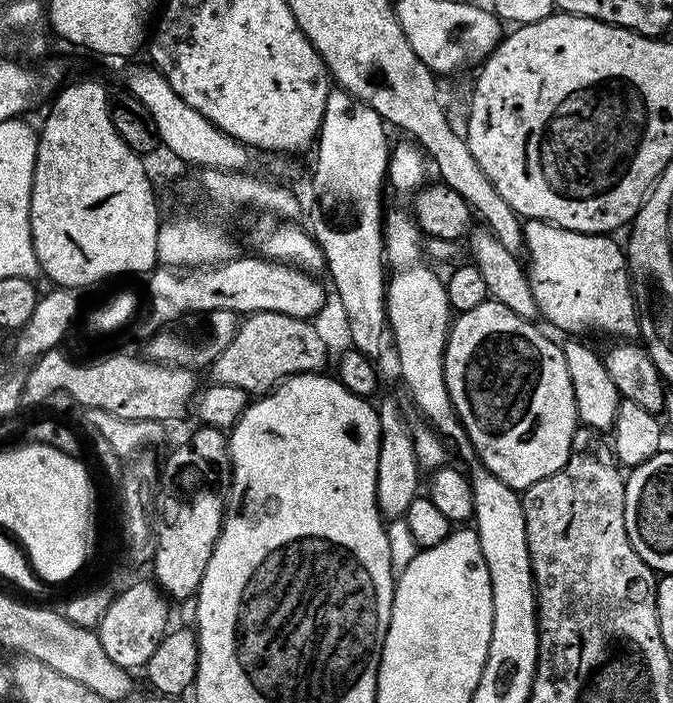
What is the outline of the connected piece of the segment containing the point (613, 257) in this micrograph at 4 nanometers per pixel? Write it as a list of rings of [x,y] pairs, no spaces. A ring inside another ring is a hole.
[[[524,220],[522,224],[522,248],[526,253],[528,251],[528,260],[526,256],[526,271],[528,281],[533,290],[534,302],[539,308],[539,315],[549,320],[556,328],[568,332],[564,334],[584,334],[580,332],[605,332],[608,336],[620,336],[621,341],[632,342],[639,337],[640,323],[636,313],[636,299],[632,296],[632,281],[628,278],[628,257],[625,249],[620,248],[612,241],[613,237],[608,234],[593,234],[590,232],[571,232],[565,228],[560,228],[556,224],[550,224],[547,220]]]

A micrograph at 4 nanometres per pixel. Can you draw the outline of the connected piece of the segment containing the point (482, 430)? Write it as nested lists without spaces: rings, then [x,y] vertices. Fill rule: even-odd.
[[[489,298],[482,302],[482,306],[474,306],[474,310],[459,313],[451,321],[448,330],[448,345],[444,347],[444,377],[448,383],[448,392],[452,395],[452,405],[456,411],[456,417],[462,422],[468,435],[468,441],[472,444],[472,449],[475,450],[479,463],[488,468],[490,474],[494,474],[502,482],[506,482],[506,486],[517,490],[534,486],[534,482],[542,482],[542,478],[550,478],[550,474],[562,470],[562,466],[566,466],[566,462],[574,454],[572,439],[575,438],[578,431],[574,386],[570,386],[570,373],[566,370],[564,349],[559,343],[555,344],[550,337],[543,336],[535,328],[536,326],[533,321],[524,320],[513,310],[500,304],[499,301]]]

